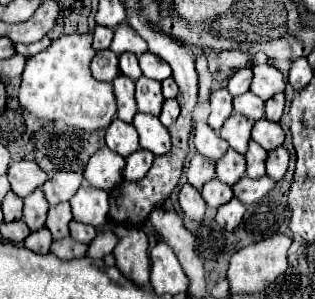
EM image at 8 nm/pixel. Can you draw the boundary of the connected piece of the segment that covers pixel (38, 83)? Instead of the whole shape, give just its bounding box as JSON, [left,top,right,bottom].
[19,33,117,131]

